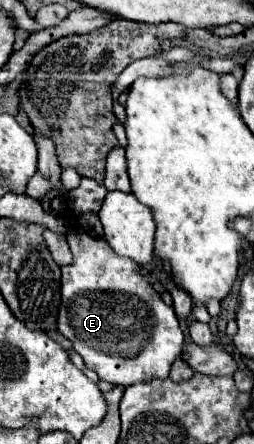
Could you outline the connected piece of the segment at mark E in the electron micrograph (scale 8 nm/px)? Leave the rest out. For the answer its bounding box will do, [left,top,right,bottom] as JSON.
[56,212,184,386]

